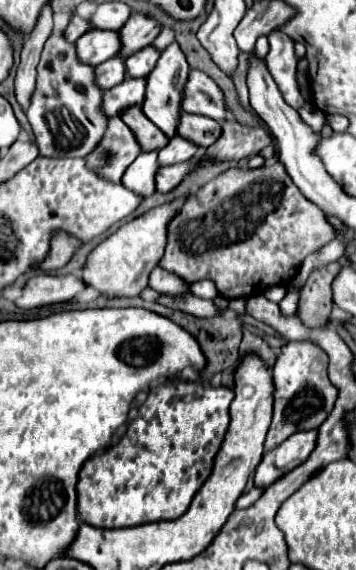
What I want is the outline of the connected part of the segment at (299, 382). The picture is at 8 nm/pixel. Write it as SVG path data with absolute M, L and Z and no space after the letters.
M309 340L287 342L285 346L281 346L281 352L277 354L277 362L273 366L273 386L273 420L265 438L265 450L273 450L293 432L319 428L333 410L339 394L327 374L327 354Z

